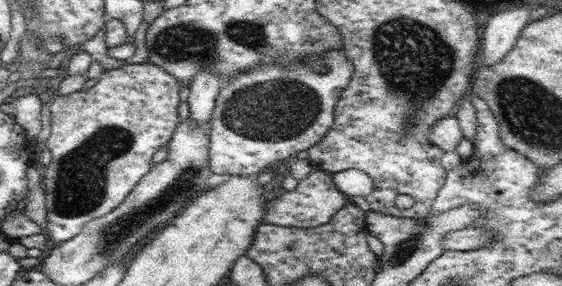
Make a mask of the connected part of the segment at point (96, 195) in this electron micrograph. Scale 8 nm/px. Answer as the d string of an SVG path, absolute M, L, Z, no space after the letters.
M149 62L125 64L121 68L103 71L93 87L57 96L49 102L52 121L46 149L52 157L51 163L42 168L47 238L57 244L75 238L86 222L105 216L123 204L141 177L149 172L153 157L170 142L179 124L179 90L182 85L161 66Z

